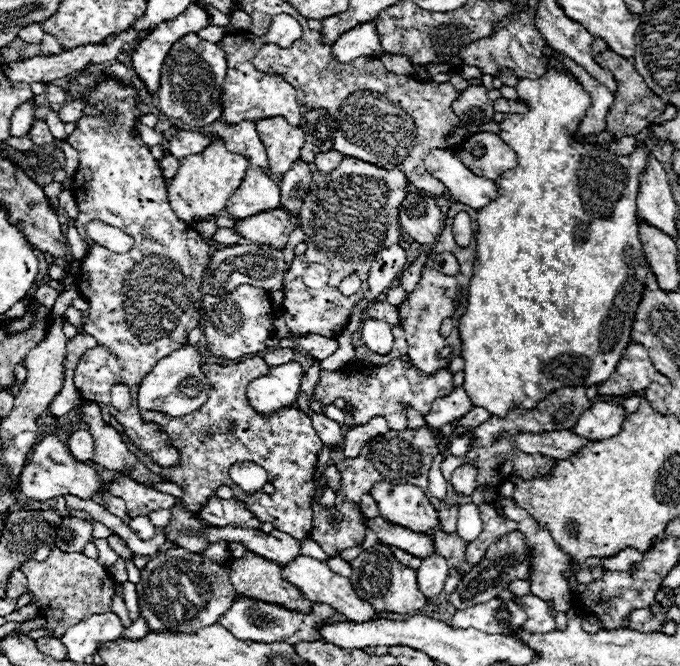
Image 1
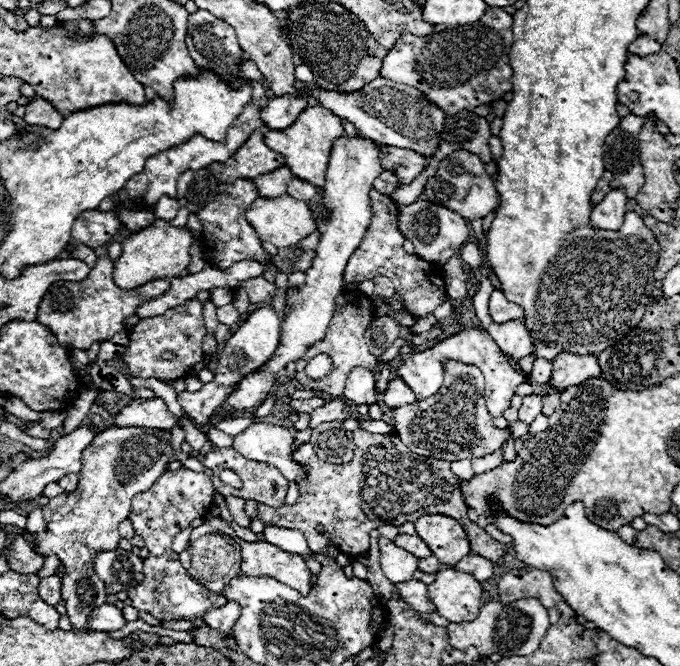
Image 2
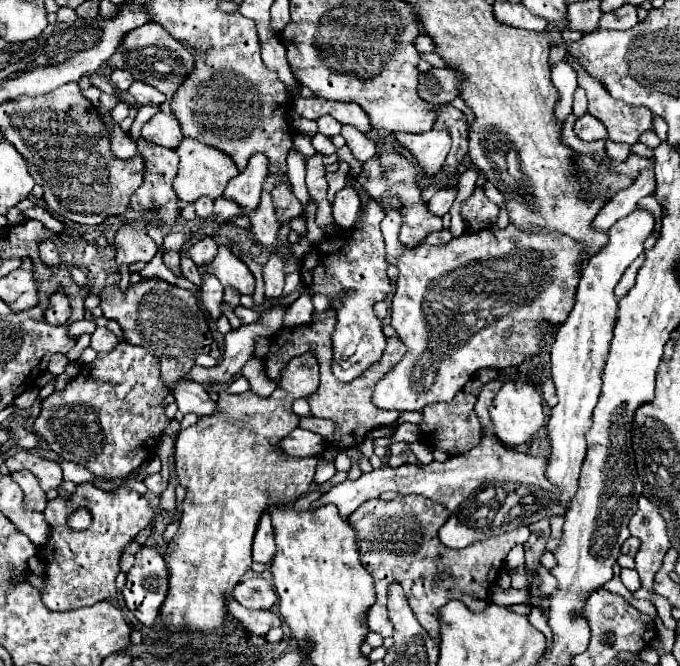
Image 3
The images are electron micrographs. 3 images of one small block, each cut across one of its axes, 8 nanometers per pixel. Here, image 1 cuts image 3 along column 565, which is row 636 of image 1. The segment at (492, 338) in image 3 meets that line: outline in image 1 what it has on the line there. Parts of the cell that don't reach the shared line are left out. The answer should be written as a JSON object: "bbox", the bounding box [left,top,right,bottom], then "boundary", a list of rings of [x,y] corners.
{"bbox":[218,596,336,646],"boundary":[[[238,596],[230,610],[226,614],[222,614],[222,618],[218,620],[224,628],[228,628],[236,638],[240,640],[254,640],[254,642],[286,642],[290,646],[298,644],[298,642],[316,642],[320,640],[320,634],[316,630],[316,626],[324,626],[324,624],[332,624],[332,616],[336,616],[336,610],[330,608],[328,604],[318,604],[314,602],[314,610],[310,614],[302,614],[296,610],[286,610],[278,604],[270,604],[270,602],[262,602],[262,600],[254,600],[254,598],[242,598]]]}

